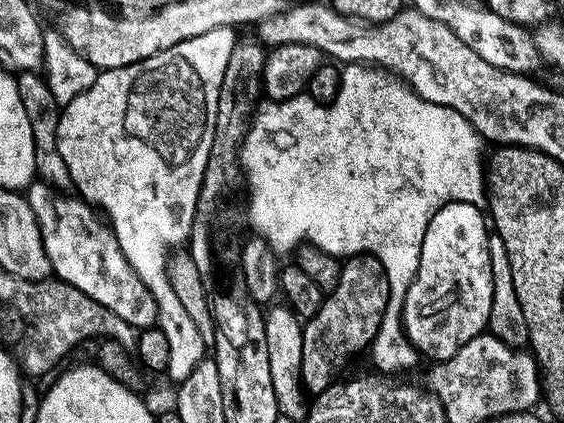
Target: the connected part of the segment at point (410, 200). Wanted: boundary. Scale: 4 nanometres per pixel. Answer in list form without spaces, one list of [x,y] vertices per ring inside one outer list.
[[[347,64],[341,70],[341,84],[339,95],[330,104],[314,102],[306,93],[298,94],[296,98],[287,98],[284,102],[264,101],[256,109],[248,127],[247,134],[241,143],[241,169],[245,175],[245,194],[251,199],[245,206],[245,218],[251,221],[256,235],[264,238],[276,252],[294,251],[300,244],[310,244],[321,248],[325,252],[336,256],[350,256],[352,254],[372,254],[385,268],[385,276],[389,280],[389,304],[385,308],[385,316],[381,316],[381,328],[377,328],[377,336],[371,342],[369,355],[371,362],[379,372],[395,372],[391,370],[411,370],[415,366],[417,351],[403,327],[403,301],[409,292],[409,284],[417,276],[417,268],[421,260],[421,244],[425,240],[425,228],[431,217],[445,204],[450,202],[468,202],[479,206],[485,198],[485,139],[481,137],[453,108],[445,108],[441,104],[433,104],[421,96],[417,96],[406,82],[395,77],[394,74],[366,64]]]

